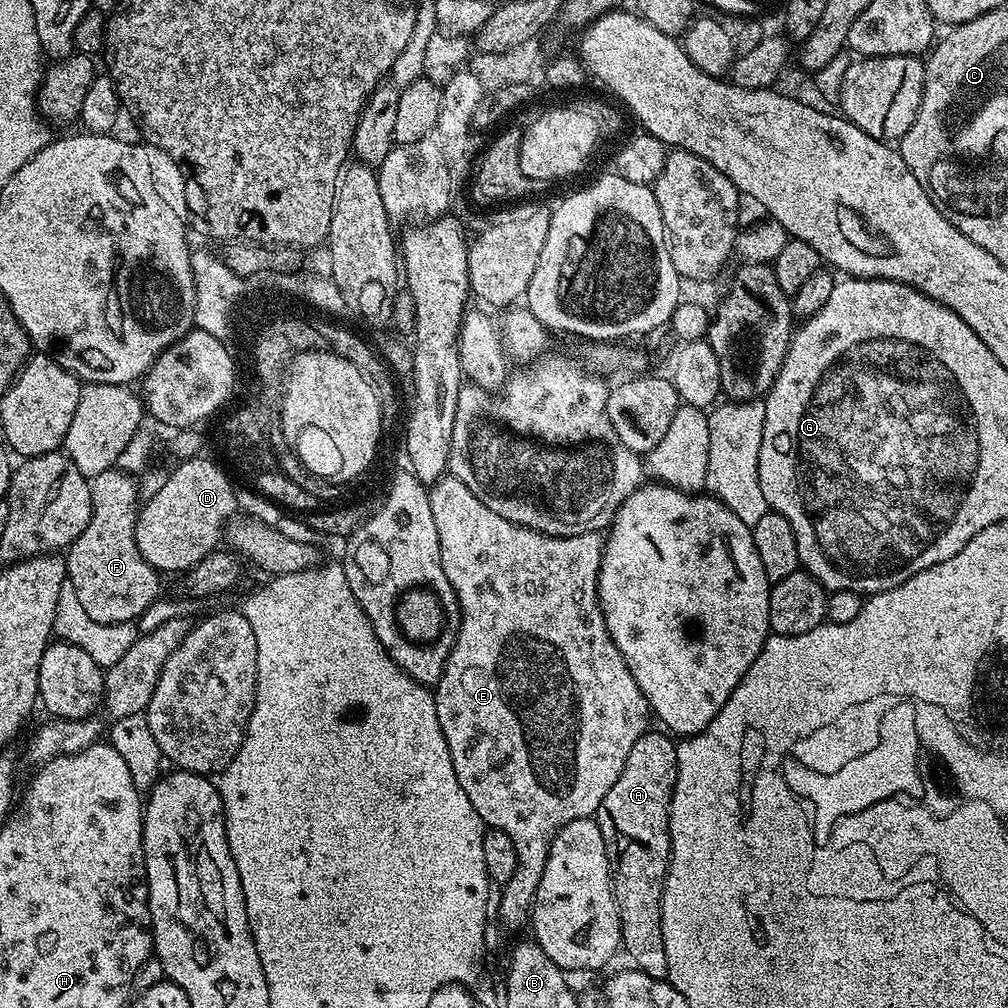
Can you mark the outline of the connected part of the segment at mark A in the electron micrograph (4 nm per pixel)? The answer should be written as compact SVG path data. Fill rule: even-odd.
M649 730L642 734L642 738L638 738L638 742L634 742L630 754L626 757L626 766L622 766L622 774L618 774L618 782L614 782L614 786L610 790L610 794L606 794L602 805L603 815L608 815L610 823L616 826L616 832L620 836L625 836L624 845L620 848L620 857L614 860L614 891L616 893L616 905L618 906L618 918L620 919L620 942L623 951L628 951L628 956L633 960L635 971L645 972L650 978L655 980L667 980L668 967L666 966L666 948L662 942L662 894L664 893L664 879L668 876L668 861L672 859L672 835L668 832L668 809L672 806L672 791L676 785L676 746L677 741L673 739L667 731Z

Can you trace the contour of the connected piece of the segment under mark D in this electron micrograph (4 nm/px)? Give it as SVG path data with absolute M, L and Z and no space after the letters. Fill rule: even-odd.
M193 458L190 460L180 460L177 463L177 468L165 478L160 484L160 489L149 498L148 501L143 501L142 507L139 509L136 518L136 545L142 554L142 558L146 558L146 562L150 567L155 568L161 574L167 572L177 572L183 574L188 569L193 568L198 562L202 562L202 558L206 558L211 552L217 551L221 547L222 537L226 532L226 525L237 515L236 512L236 492L232 489L232 484L228 481L228 476L215 464L212 460L204 460L205 458Z

